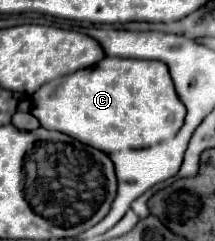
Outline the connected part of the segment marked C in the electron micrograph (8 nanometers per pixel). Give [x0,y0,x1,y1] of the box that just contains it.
[33,58,187,152]

